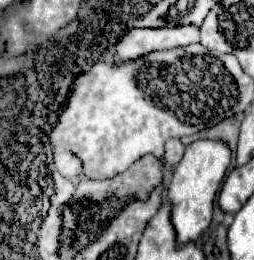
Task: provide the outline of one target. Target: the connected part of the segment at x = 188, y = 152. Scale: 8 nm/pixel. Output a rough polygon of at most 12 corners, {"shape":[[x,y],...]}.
{"shape":[[201,138],[173,170],[177,242],[211,224],[231,164],[223,140]]}

